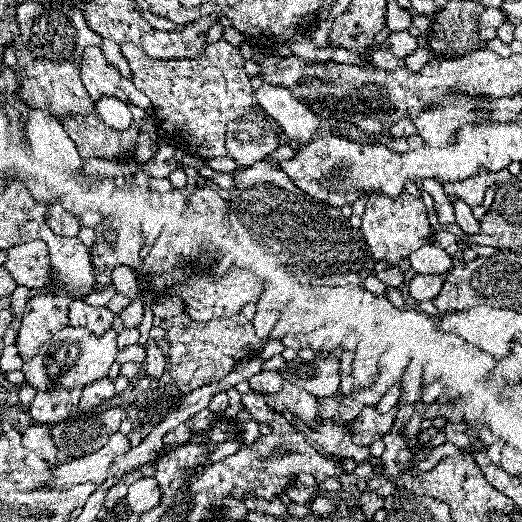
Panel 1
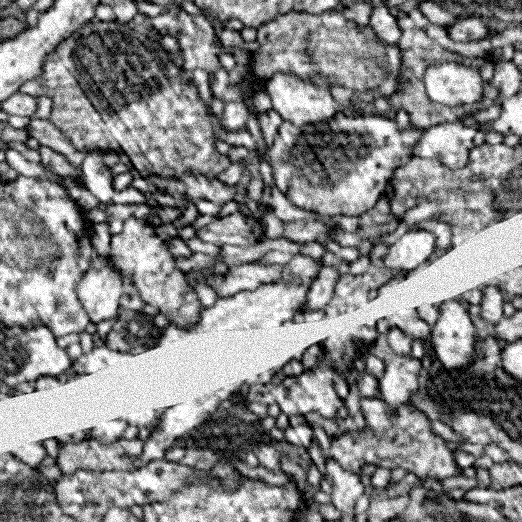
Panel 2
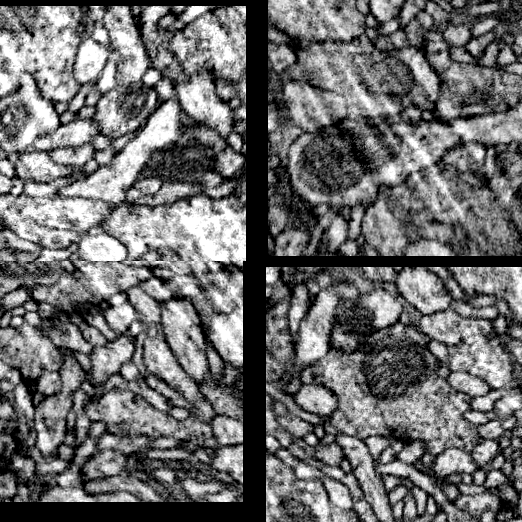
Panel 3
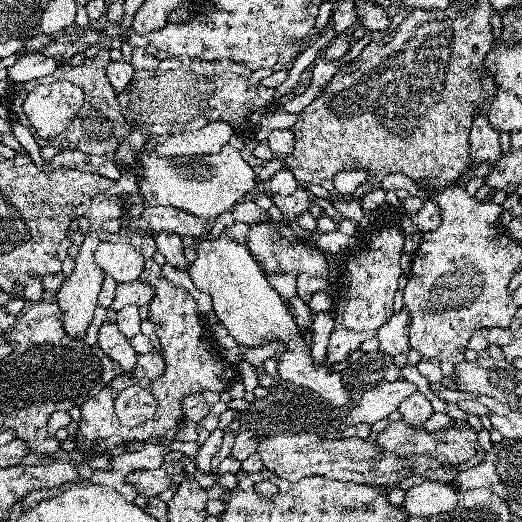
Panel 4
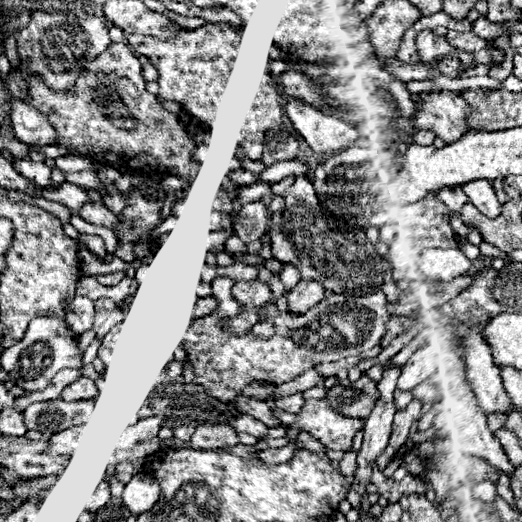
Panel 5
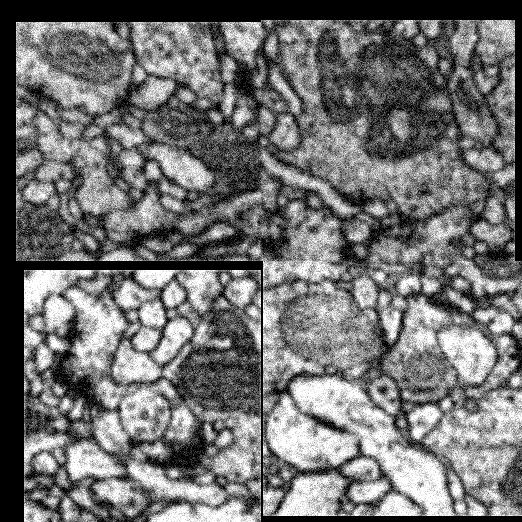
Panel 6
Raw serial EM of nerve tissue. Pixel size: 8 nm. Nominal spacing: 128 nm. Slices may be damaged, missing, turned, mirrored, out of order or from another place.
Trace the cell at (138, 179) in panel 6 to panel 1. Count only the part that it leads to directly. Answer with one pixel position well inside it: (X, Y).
(97, 393)

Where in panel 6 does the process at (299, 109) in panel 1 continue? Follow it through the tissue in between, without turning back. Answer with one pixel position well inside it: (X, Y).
(420, 475)

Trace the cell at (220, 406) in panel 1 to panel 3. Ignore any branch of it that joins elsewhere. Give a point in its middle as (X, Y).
(230, 164)

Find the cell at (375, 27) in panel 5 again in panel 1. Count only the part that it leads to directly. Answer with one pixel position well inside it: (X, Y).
(357, 29)

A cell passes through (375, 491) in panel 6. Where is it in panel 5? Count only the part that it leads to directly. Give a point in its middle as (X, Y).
(310, 378)

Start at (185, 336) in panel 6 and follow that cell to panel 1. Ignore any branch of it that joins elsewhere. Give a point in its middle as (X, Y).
(371, 427)

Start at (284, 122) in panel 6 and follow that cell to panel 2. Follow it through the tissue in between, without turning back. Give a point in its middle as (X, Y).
(40, 129)

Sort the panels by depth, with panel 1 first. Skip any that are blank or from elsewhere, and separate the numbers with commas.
1, 5, 3, 2, 4, 6

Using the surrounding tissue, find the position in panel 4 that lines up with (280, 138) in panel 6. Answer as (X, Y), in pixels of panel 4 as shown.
(496, 117)

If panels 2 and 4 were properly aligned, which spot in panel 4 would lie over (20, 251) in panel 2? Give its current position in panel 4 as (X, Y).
(471, 287)

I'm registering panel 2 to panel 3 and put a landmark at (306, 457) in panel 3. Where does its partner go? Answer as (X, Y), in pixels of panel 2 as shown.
(17, 158)

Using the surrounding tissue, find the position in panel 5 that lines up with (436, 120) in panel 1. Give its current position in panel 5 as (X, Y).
(470, 130)

